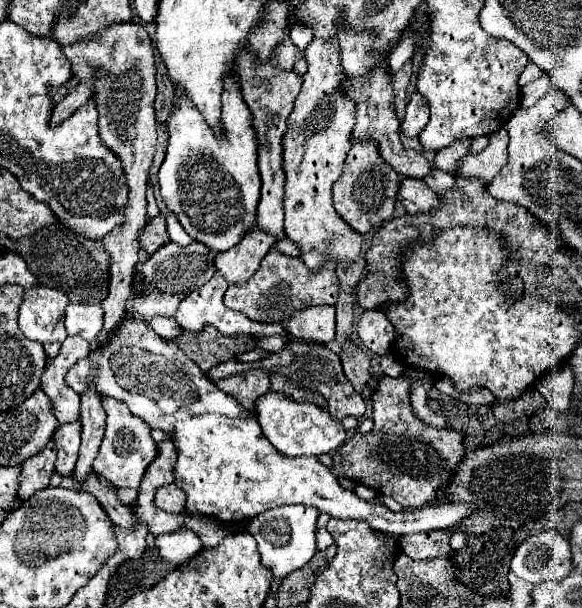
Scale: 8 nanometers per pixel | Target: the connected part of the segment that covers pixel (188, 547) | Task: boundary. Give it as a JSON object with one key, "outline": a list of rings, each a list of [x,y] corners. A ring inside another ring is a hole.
{"outline":[[[179,529],[177,533],[169,533],[169,535],[159,535],[155,543],[159,547],[161,559],[175,567],[187,563],[195,553],[203,549],[199,537],[189,529]]]}

